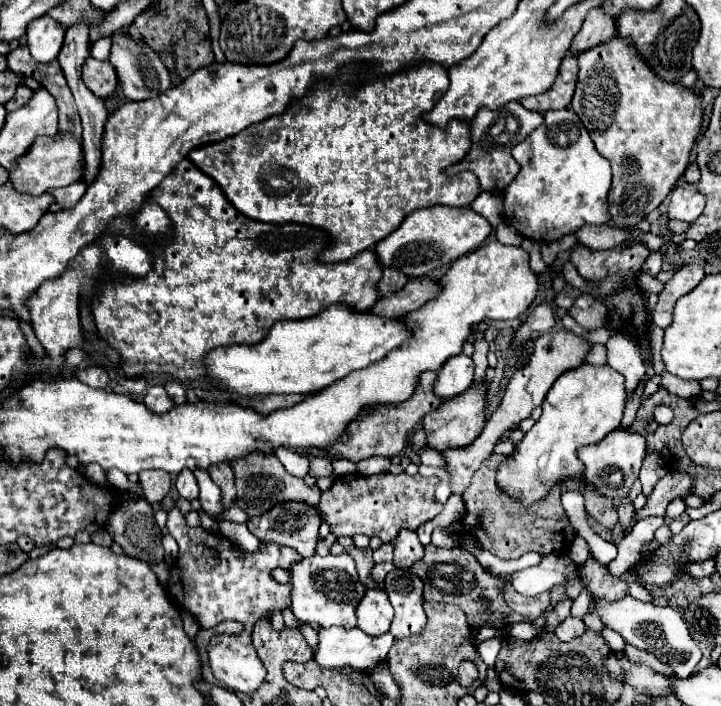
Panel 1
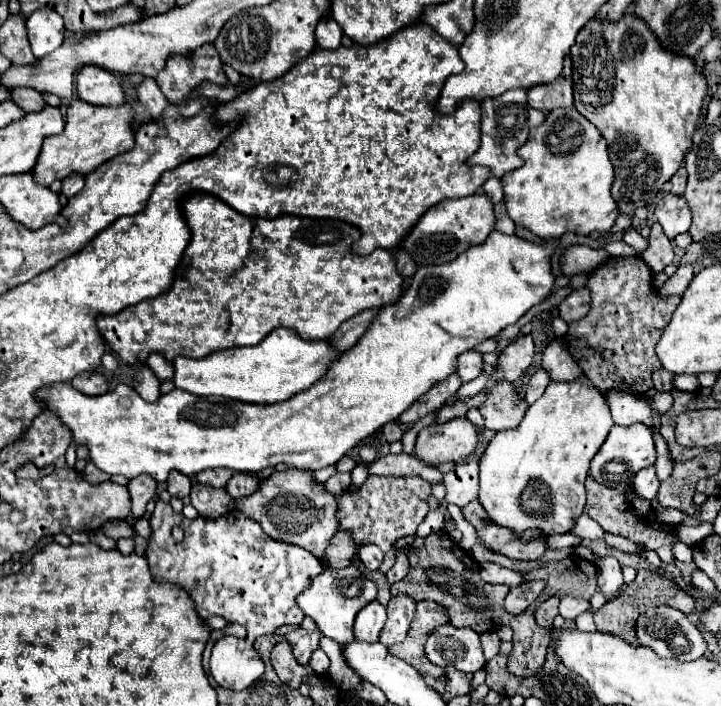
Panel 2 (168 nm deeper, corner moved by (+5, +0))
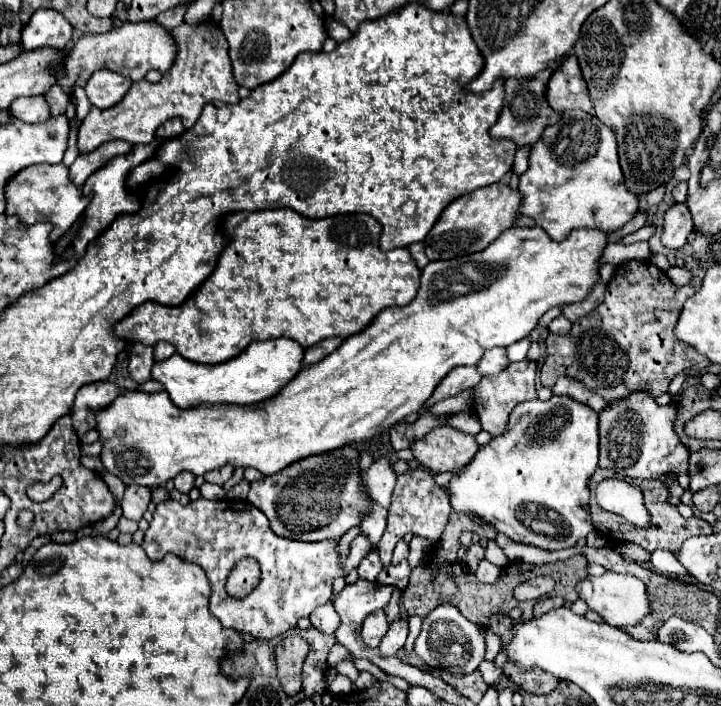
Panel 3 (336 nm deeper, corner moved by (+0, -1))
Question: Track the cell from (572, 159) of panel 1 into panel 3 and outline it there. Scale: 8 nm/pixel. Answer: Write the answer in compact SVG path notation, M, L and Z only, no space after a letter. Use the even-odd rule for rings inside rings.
M566 110L560 116L560 122L544 130L540 142L532 146L528 158L528 170L520 176L518 192L522 194L520 214L530 216L552 240L562 240L574 228L598 228L602 232L616 232L628 220L634 218L638 210L638 200L634 194L624 190L624 176L618 162L616 138L596 116L584 110Z

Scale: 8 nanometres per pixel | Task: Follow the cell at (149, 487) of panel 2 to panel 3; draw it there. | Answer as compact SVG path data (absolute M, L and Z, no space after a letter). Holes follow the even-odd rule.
M130 484L126 486L126 492L124 492L124 498L122 498L122 514L128 518L128 520L142 520L144 512L148 510L148 504L150 504L150 488L148 486L140 486L140 484Z

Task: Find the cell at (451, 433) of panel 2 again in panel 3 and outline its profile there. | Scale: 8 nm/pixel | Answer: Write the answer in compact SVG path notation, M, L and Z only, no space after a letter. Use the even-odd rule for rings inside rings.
M452 426L434 428L424 438L416 440L410 450L416 460L420 460L432 472L458 472L468 466L478 452L476 438L472 434L460 432Z

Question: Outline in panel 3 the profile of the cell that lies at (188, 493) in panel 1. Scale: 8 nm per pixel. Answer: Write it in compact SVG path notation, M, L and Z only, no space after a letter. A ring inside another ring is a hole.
M178 472L174 476L174 486L176 486L178 492L188 494L194 488L194 474L190 474L190 472Z

